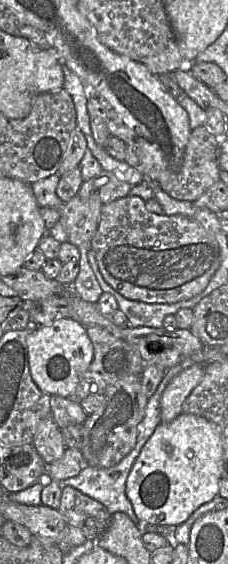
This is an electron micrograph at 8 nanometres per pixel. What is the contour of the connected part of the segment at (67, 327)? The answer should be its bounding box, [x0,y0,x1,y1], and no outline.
[26,318,94,398]

